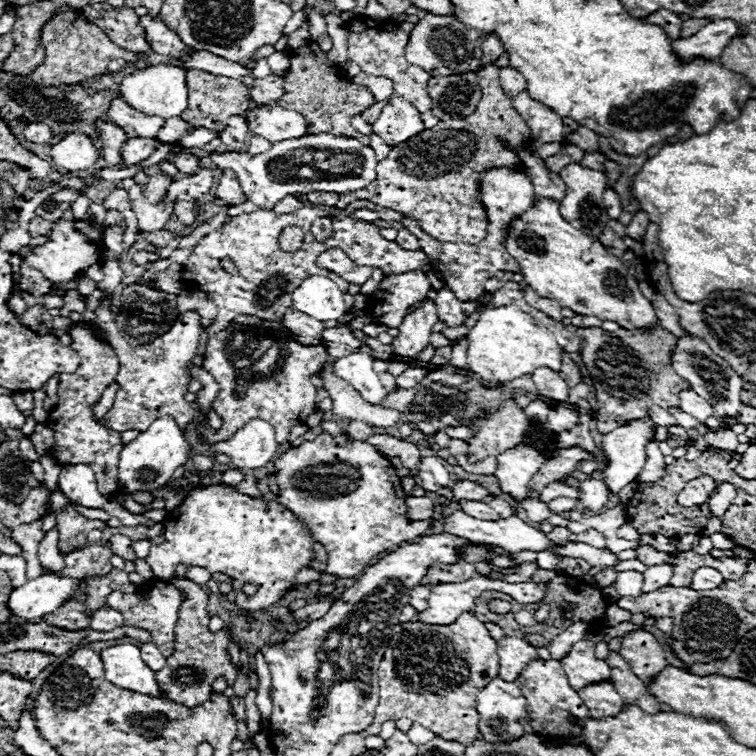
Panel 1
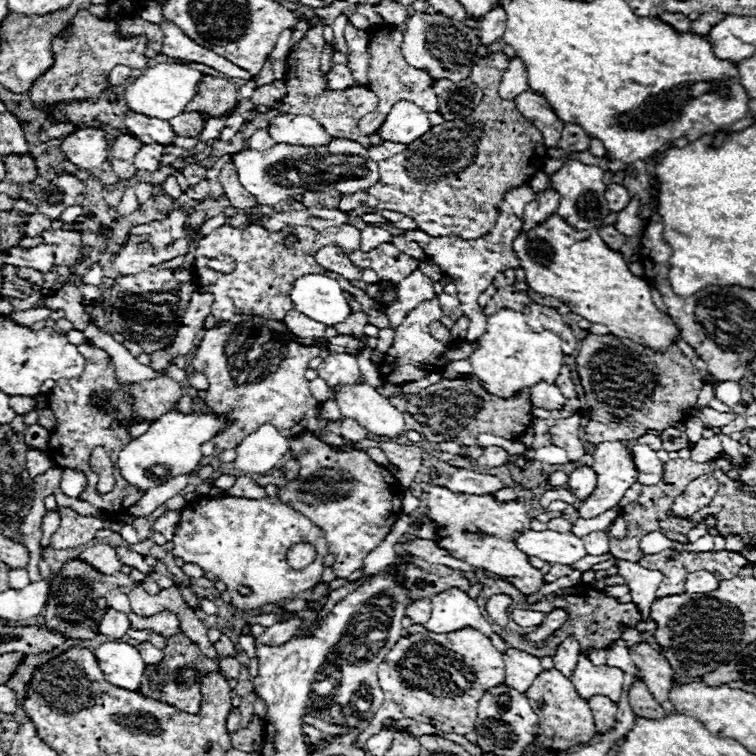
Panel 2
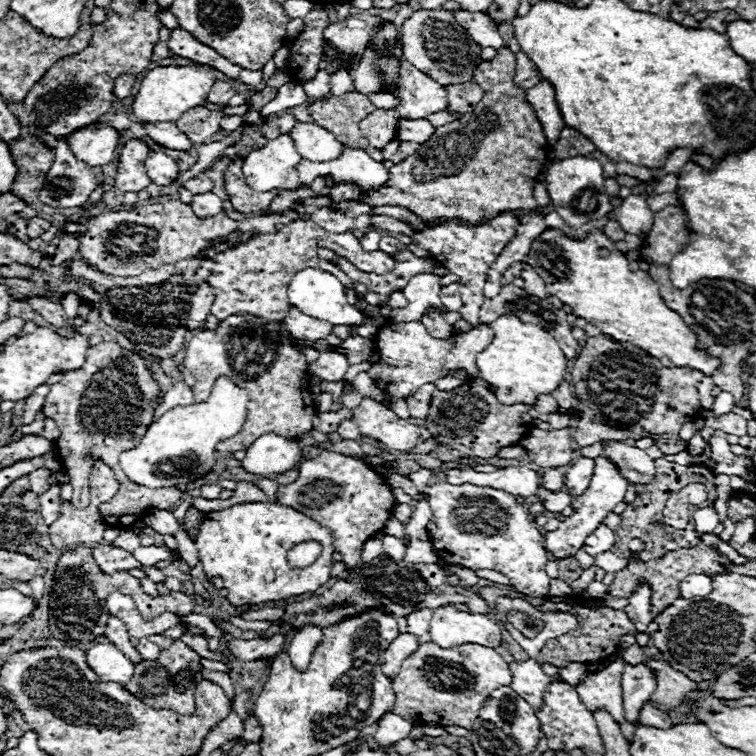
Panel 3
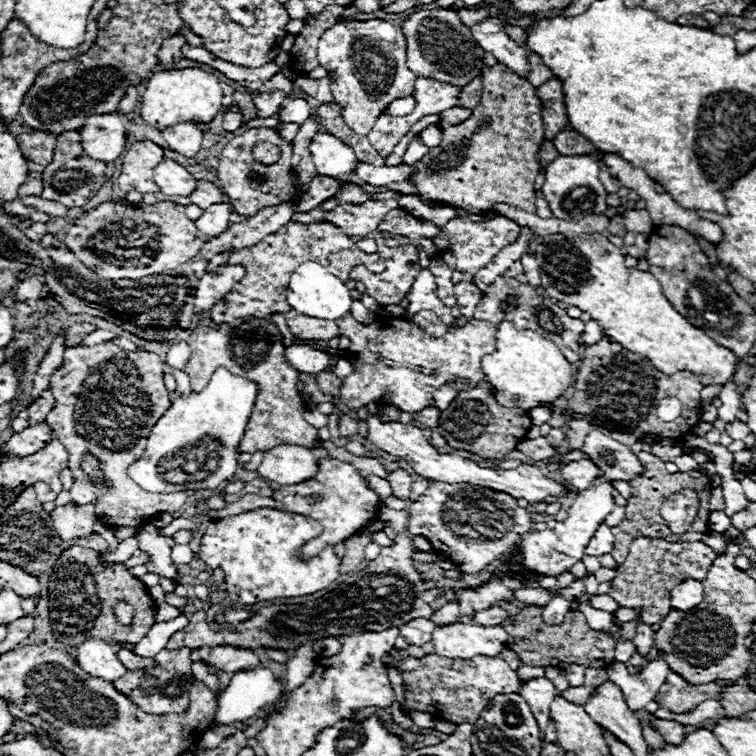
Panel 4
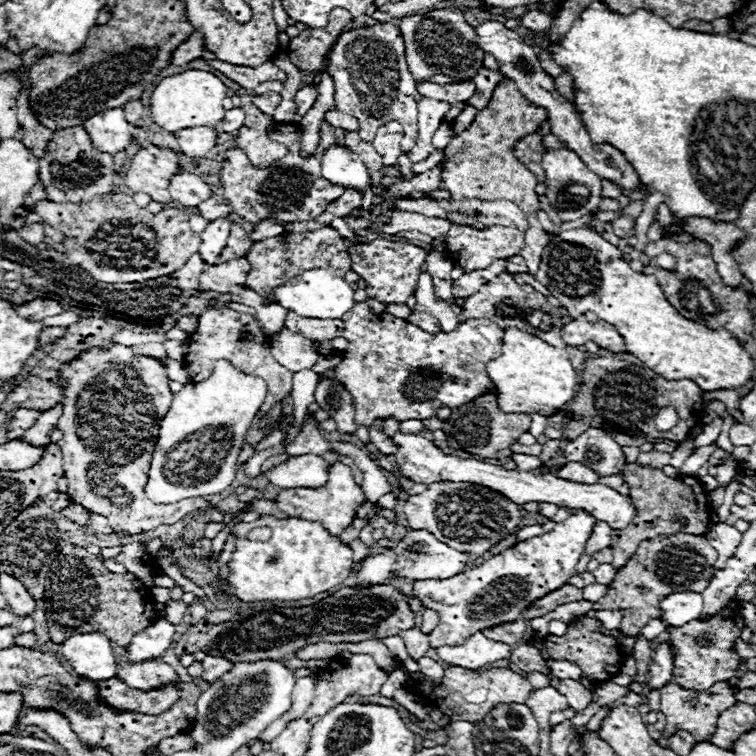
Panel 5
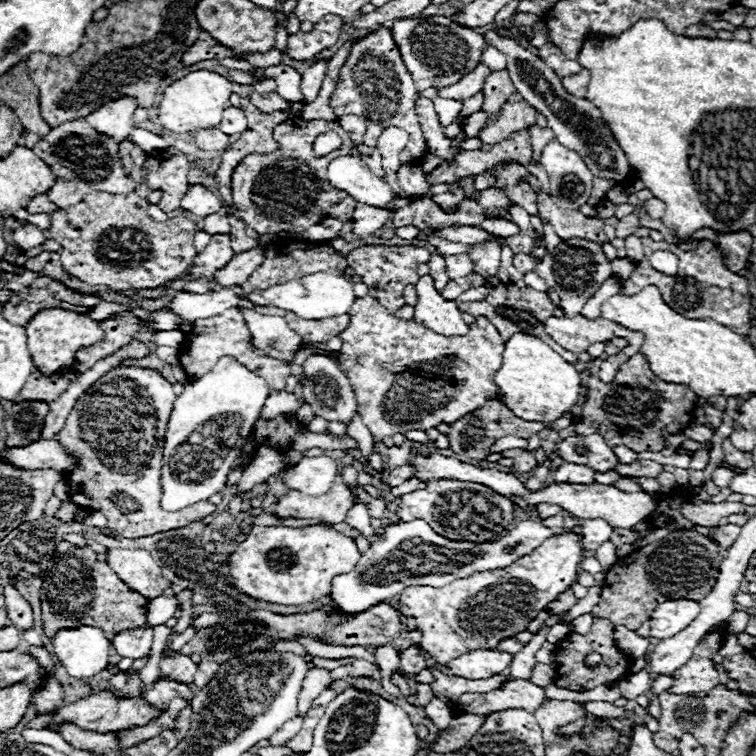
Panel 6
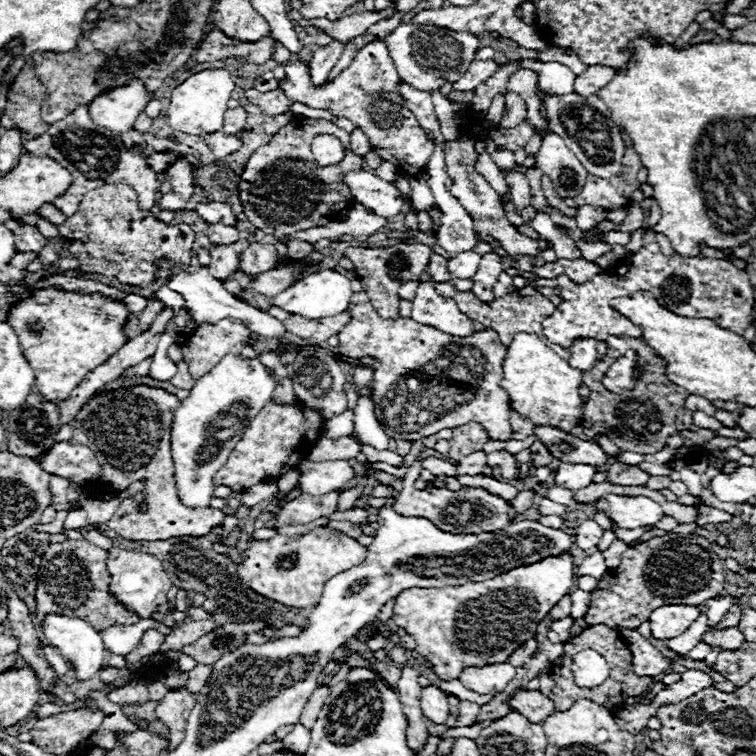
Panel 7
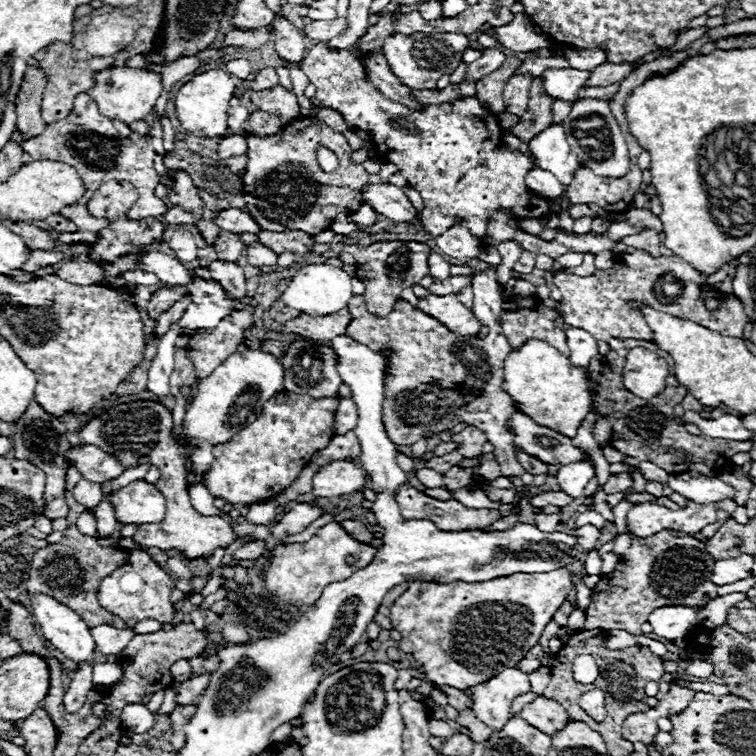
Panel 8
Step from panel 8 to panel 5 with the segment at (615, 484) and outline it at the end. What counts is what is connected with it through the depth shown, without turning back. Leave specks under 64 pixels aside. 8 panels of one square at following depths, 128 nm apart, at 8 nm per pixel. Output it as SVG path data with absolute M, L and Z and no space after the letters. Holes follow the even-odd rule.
M642 452L636 460L636 464L640 466L650 466L650 468L662 468L666 464L670 464L670 454L664 454L664 452Z

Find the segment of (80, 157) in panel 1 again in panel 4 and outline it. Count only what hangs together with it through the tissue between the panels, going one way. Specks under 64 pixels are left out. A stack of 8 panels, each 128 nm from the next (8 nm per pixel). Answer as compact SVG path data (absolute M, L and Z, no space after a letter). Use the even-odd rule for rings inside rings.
M116 112L90 116L80 128L80 136L84 152L94 160L112 162L126 148L126 128Z

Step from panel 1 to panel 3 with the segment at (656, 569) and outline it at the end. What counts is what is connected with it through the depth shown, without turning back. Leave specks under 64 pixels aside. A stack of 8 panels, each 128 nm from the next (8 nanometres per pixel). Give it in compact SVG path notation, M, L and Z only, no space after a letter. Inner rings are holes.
M604 552L602 556L596 556L596 566L600 566L602 570L606 570L606 572L612 572L612 574L616 574L618 570L622 570L624 566L626 566L628 562L622 558L618 558L618 556L614 556L612 552ZM644 584L644 592L640 588L640 592L634 594L634 598L630 598L630 604L624 608L628 618L634 622L636 632L648 632L648 624L652 622L652 612L650 612L650 586Z

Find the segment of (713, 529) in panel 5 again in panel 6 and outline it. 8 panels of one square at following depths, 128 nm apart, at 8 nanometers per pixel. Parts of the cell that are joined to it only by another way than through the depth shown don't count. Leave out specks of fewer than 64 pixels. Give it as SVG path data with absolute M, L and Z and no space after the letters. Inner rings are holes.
M728 524L728 526L720 528L720 530L716 530L714 532L714 538L726 550L726 548L730 548L734 544L734 540L738 538L738 534L740 534L740 526L738 524Z

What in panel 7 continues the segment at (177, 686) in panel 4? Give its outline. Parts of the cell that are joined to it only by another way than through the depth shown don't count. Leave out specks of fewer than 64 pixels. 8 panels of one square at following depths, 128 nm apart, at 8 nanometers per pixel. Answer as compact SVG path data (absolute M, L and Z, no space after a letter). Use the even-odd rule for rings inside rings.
M72 710L42 718L30 730L32 744L48 754L68 754L102 724L102 712Z

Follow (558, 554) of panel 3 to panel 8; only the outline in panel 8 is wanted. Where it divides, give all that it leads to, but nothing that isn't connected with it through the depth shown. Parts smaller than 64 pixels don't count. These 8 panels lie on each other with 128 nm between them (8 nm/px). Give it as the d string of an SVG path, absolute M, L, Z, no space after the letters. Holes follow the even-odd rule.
M566 568L542 574L512 574L504 578L494 578L488 582L412 582L408 590L396 598L392 604L392 628L414 644L412 656L422 656L416 660L426 674L426 678L436 686L452 686L458 690L468 690L482 684L504 668L516 668L526 652L538 644L546 624L552 620L554 612L566 602L572 584L572 574ZM438 656L462 656L462 660L438 660Z

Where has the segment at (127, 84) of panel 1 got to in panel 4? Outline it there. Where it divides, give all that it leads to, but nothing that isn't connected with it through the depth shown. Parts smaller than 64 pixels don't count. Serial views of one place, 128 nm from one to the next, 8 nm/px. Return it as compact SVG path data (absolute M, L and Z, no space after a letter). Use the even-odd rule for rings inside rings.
M184 68L184 70L166 70L152 74L146 92L142 94L140 114L142 120L156 130L170 128L182 122L212 122L222 108L222 90L220 80L214 74L208 74L200 68Z

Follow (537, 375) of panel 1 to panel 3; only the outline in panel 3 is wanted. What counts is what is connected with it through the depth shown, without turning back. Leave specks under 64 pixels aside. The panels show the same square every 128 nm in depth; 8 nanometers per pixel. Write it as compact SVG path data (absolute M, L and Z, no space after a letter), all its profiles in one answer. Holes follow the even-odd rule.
M546 394L546 396L540 396L540 400L536 402L534 410L536 410L538 414L552 414L552 412L558 410L558 404L556 404L556 400L554 400L550 394Z

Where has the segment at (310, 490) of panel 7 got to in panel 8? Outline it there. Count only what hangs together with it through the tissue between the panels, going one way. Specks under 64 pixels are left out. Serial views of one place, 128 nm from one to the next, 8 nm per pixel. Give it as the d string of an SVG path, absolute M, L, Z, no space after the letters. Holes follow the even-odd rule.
M336 460L322 466L312 480L312 494L316 498L334 498L362 490L366 482L364 470L360 470L354 462Z

